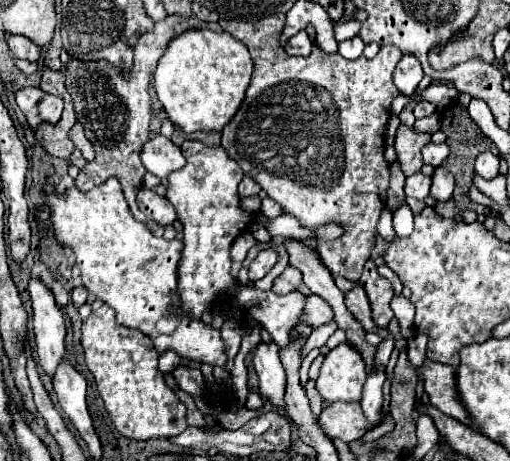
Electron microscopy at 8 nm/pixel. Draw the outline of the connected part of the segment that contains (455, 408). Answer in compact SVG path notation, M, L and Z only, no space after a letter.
M425 359L417 373L423 377L423 389L433 407L463 423L463 405L455 401L455 369L451 365Z

